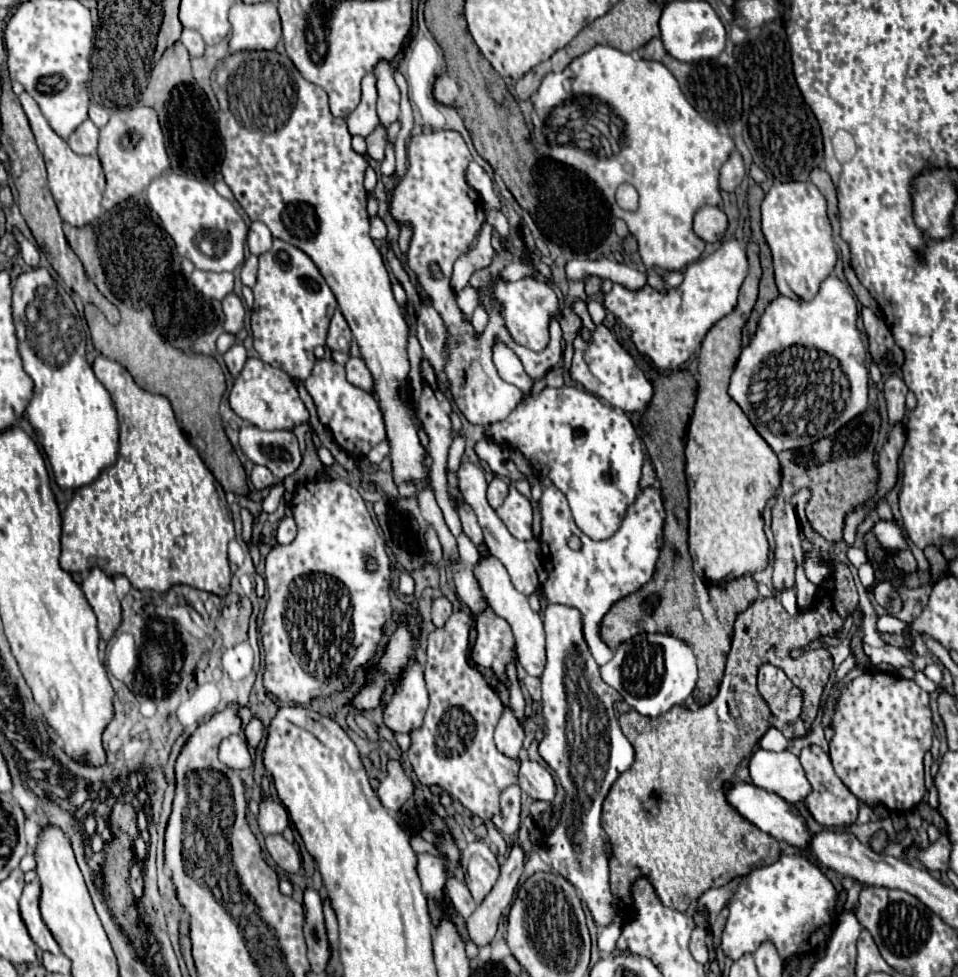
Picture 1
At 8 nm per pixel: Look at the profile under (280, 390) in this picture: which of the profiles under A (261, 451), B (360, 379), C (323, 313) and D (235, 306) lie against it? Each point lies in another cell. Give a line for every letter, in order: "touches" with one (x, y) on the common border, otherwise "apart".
A: touches (269, 429)
B: apart
C: touches (276, 367)
D: apart

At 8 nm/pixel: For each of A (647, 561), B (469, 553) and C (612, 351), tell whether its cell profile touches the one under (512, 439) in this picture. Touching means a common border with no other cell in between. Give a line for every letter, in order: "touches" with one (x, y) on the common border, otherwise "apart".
A: touches (580, 529)
B: apart
C: touches (600, 398)

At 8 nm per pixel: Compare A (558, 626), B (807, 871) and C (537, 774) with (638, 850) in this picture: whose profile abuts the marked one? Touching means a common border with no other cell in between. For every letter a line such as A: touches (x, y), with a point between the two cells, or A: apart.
A: touches (620, 774)
B: touches (761, 866)
C: apart

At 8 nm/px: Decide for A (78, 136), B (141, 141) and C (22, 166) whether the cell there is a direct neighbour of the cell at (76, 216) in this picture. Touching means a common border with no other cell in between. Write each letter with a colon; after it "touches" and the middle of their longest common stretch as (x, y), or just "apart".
A: touches (78, 153)
B: touches (105, 180)
C: touches (42, 157)

